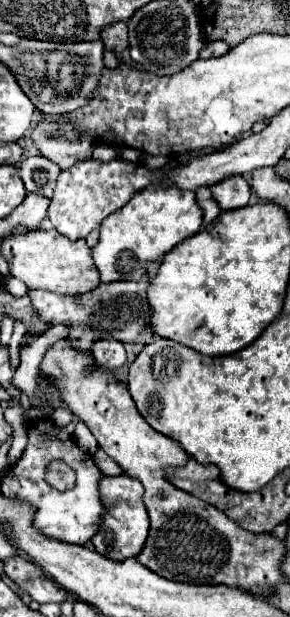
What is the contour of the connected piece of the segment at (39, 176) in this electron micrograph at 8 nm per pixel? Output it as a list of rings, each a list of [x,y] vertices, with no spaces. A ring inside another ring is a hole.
[[[41,154],[31,156],[27,160],[21,162],[21,180],[25,182],[27,192],[35,192],[35,194],[43,194],[45,186],[51,184],[57,176],[59,176],[59,166],[49,162],[47,158],[43,158]]]

